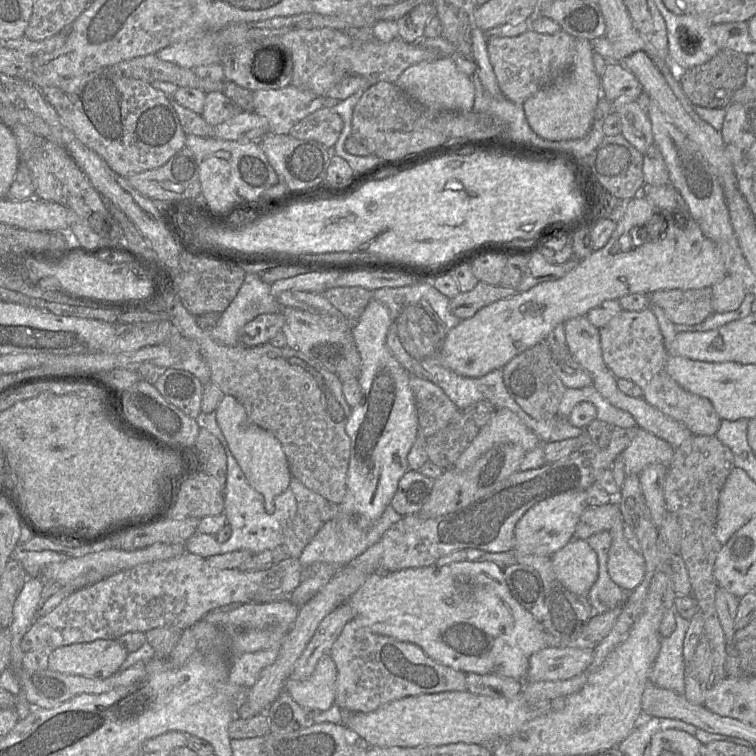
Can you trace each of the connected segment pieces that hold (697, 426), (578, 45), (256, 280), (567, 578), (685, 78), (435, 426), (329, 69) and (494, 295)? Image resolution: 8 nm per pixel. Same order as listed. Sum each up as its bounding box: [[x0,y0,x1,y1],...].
[[599,307,722,436],[524,39,602,141],[203,273,283,346],[552,539,598,596],[678,49,747,108],[409,374,459,438],[281,27,445,100],[449,282,517,320]]

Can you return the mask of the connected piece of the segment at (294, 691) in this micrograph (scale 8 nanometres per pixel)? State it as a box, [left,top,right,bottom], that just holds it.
[284,654,337,711]

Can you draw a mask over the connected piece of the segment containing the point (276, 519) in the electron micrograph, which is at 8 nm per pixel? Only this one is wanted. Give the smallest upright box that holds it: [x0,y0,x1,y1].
[185,411,297,558]

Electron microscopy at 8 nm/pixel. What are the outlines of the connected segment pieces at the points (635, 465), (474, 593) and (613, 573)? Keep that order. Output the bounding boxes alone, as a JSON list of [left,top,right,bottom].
[[621,428,675,476],[346,560,548,682],[608,520,646,591]]

